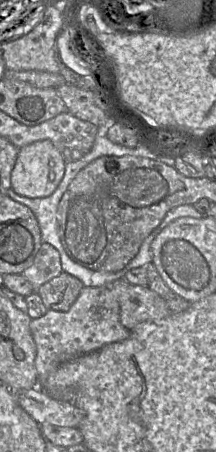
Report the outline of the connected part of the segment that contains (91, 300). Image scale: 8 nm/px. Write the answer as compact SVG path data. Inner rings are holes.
M84 287L67 312L48 310L40 318L31 320L30 329L36 344L35 367L39 388L61 364L110 343L126 340L131 332L121 324L119 302L107 287Z

